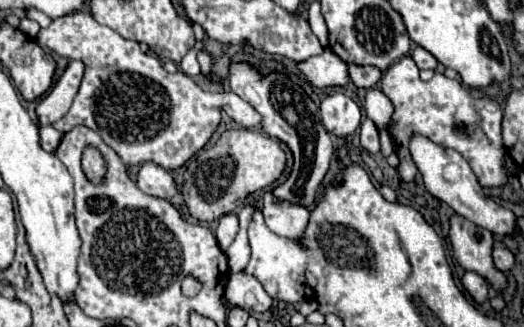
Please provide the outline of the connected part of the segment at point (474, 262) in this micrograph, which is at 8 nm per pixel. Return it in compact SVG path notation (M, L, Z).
M454 213L450 217L450 243L452 243L452 251L454 257L458 259L458 263L466 269L466 271L476 271L478 275L486 277L496 289L504 289L506 287L506 277L504 273L500 273L498 269L494 269L492 263L492 233L488 229L482 229L478 225L474 225L472 221L468 221L466 217Z

